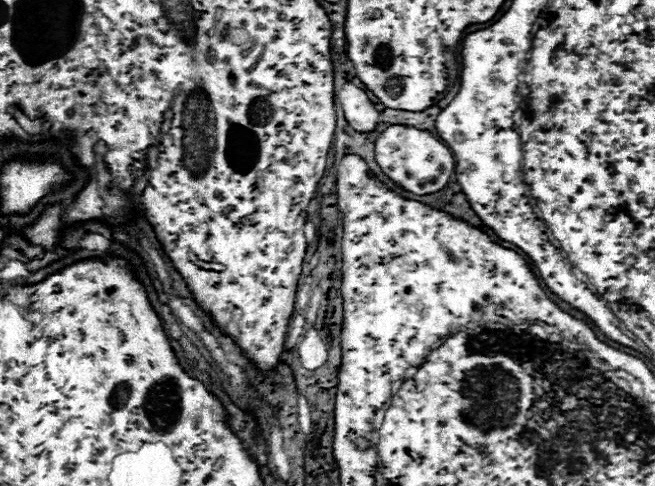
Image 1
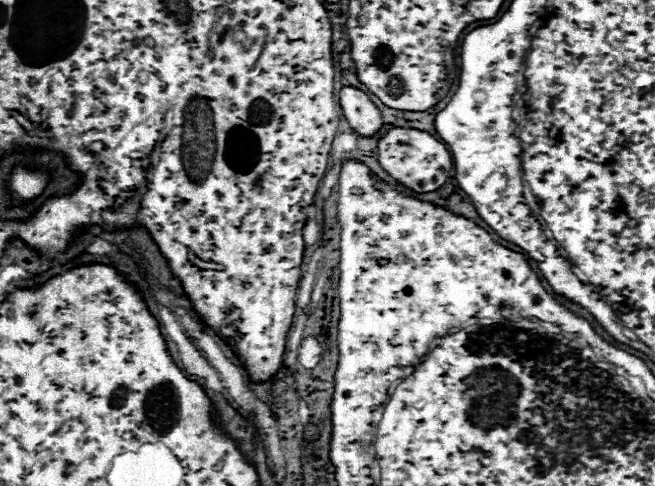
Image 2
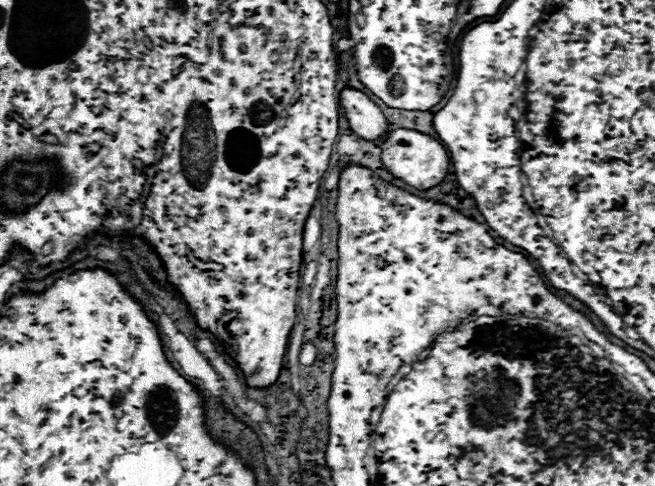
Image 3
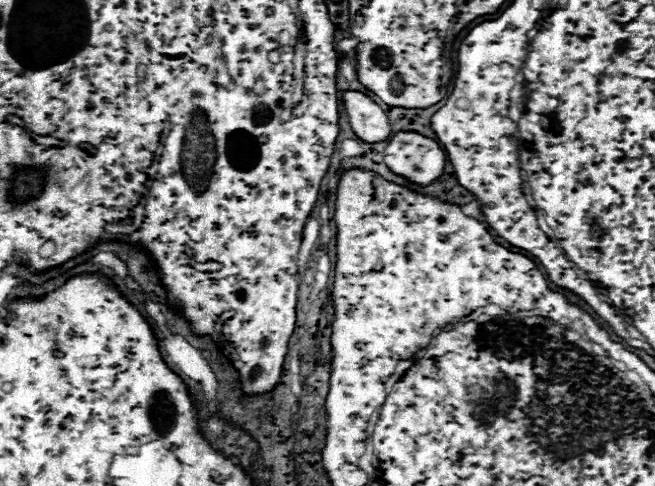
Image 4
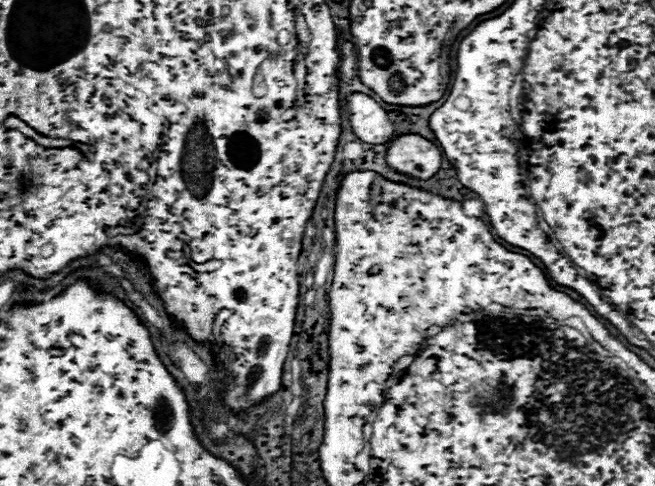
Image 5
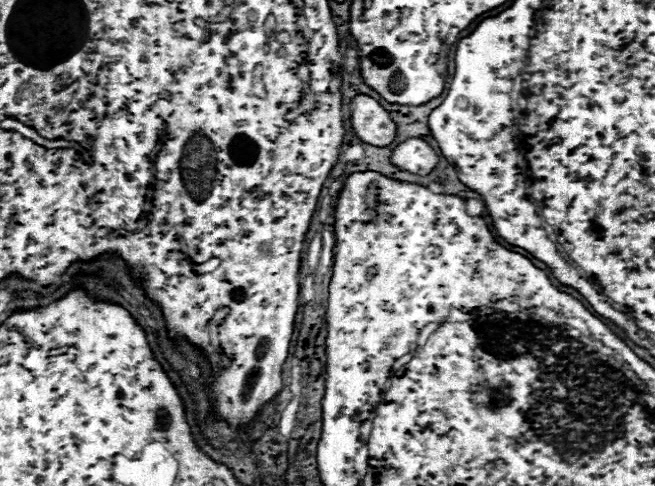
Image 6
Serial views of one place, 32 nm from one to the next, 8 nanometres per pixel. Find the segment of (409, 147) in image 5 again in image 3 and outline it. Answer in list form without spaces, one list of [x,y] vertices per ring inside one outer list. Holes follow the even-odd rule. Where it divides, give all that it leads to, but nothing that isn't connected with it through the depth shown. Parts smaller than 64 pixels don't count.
[[[396,128],[388,132],[388,136],[382,140],[380,160],[394,178],[400,178],[402,182],[406,182],[408,186],[416,190],[430,190],[442,184],[442,180],[448,174],[448,166],[450,166],[450,156],[438,140],[434,140],[432,136],[424,132],[406,130],[406,128]]]

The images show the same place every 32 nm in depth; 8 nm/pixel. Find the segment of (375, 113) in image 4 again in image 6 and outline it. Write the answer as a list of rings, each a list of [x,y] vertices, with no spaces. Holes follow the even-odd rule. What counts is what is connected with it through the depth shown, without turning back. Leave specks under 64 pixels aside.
[[[358,94],[352,98],[352,128],[354,134],[372,146],[388,146],[396,138],[396,124],[388,112],[370,96]]]

